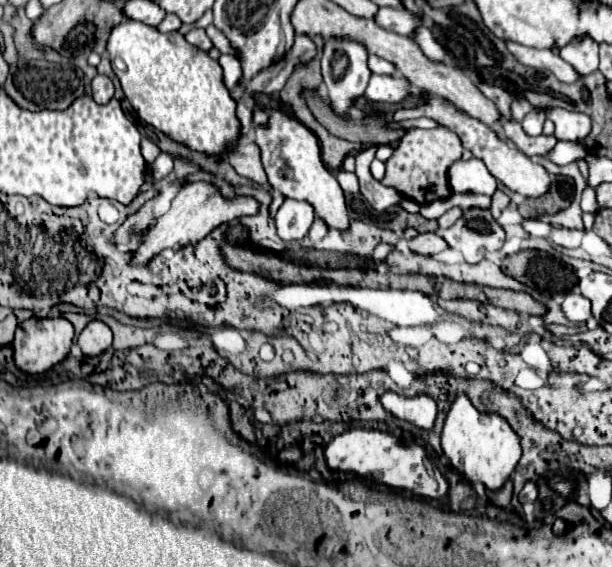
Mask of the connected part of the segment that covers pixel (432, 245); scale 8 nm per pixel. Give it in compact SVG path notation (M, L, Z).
M426 232L426 234L418 234L416 238L408 240L408 246L422 256L434 256L442 250L448 248L448 244L444 244L444 238L438 236L436 232Z

